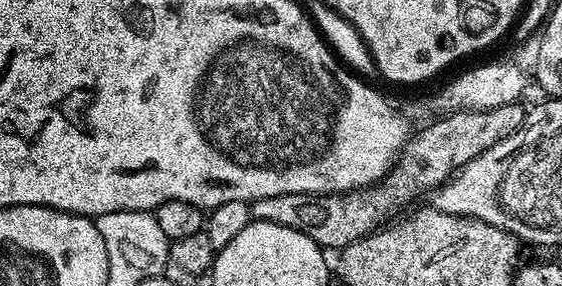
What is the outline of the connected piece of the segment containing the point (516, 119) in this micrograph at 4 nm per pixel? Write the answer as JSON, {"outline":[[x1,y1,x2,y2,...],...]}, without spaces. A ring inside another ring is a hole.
{"outline":[[521,103,505,104,488,110,467,108,464,112,443,115,435,124,419,132,417,129,411,135,394,167,377,184,352,192,332,192,328,196,272,194,272,198,260,198,250,204,250,219,276,222,280,226,300,230,300,234,308,234,308,238,323,250,344,249,385,225,393,212,400,211,417,196,433,193,458,169,472,162,472,158,484,154,484,150,512,135,526,120,527,109,522,107]]}

